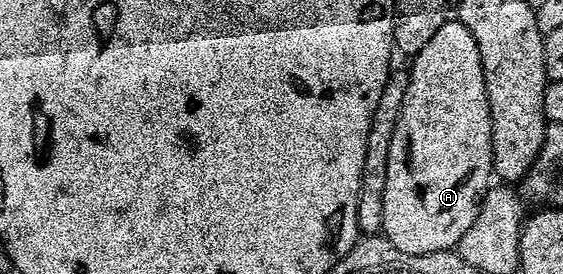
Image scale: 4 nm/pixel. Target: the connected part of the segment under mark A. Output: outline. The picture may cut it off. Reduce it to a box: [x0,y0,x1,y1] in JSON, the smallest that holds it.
[382,19,494,255]

